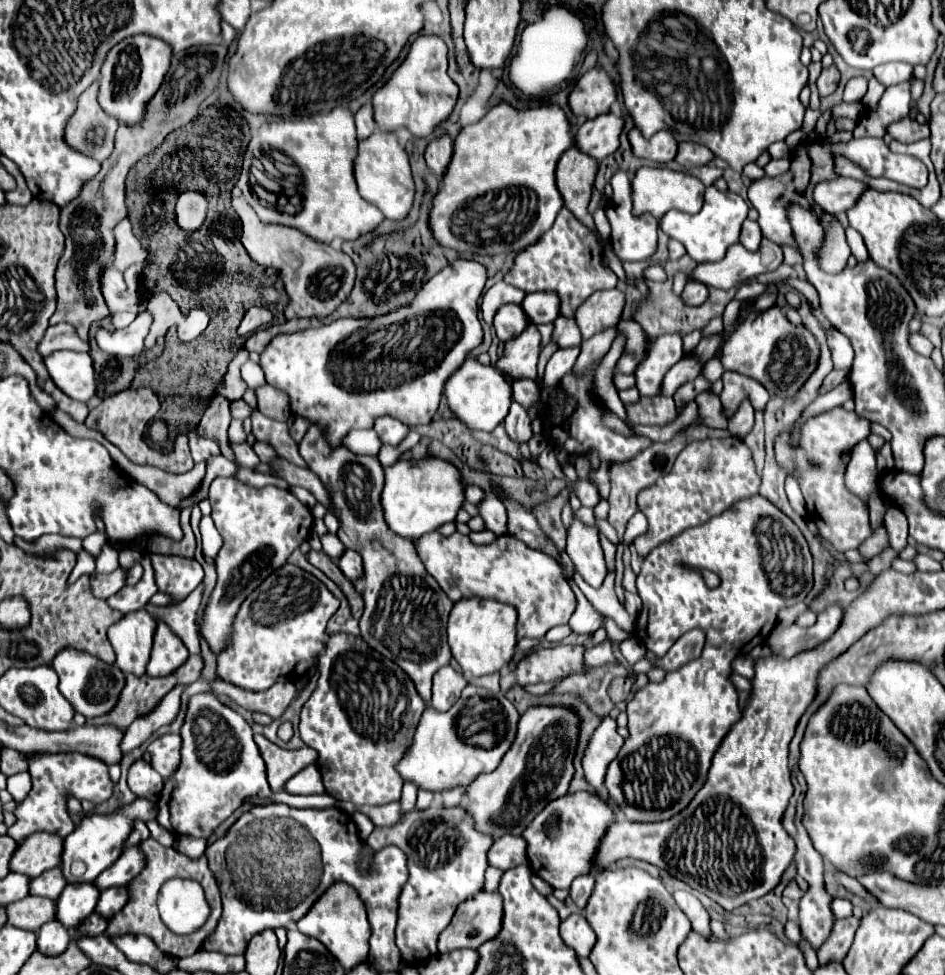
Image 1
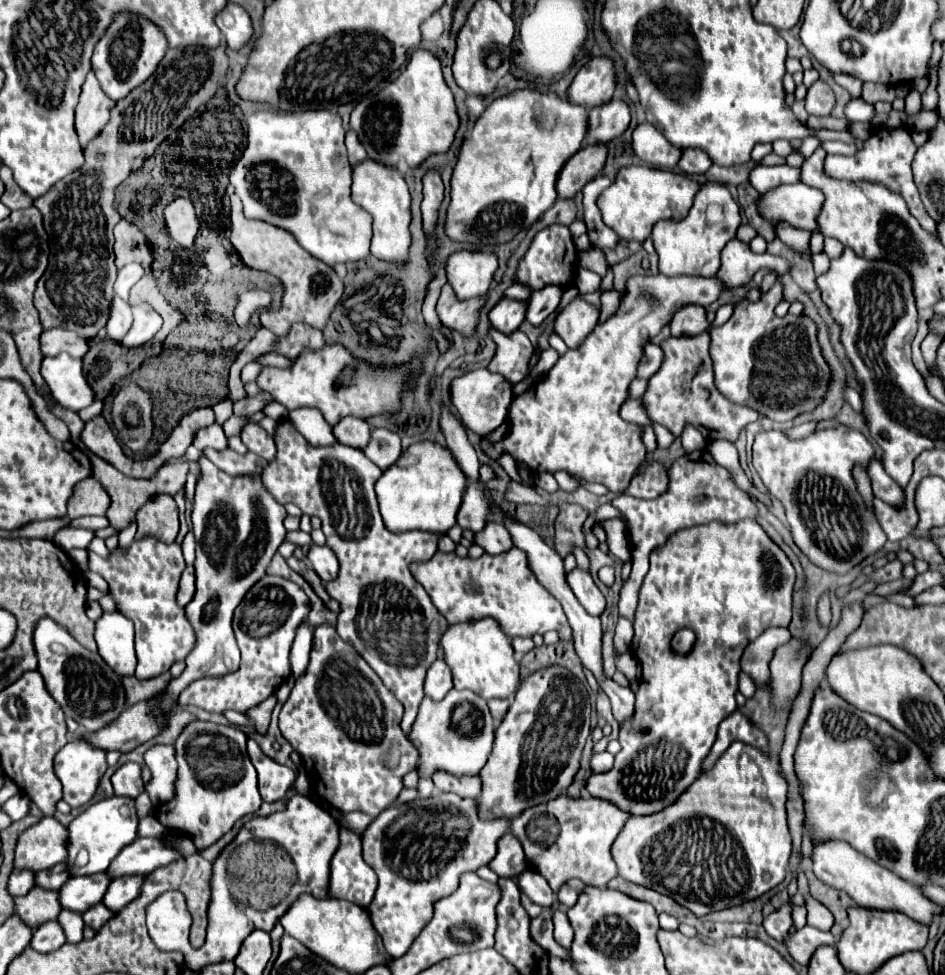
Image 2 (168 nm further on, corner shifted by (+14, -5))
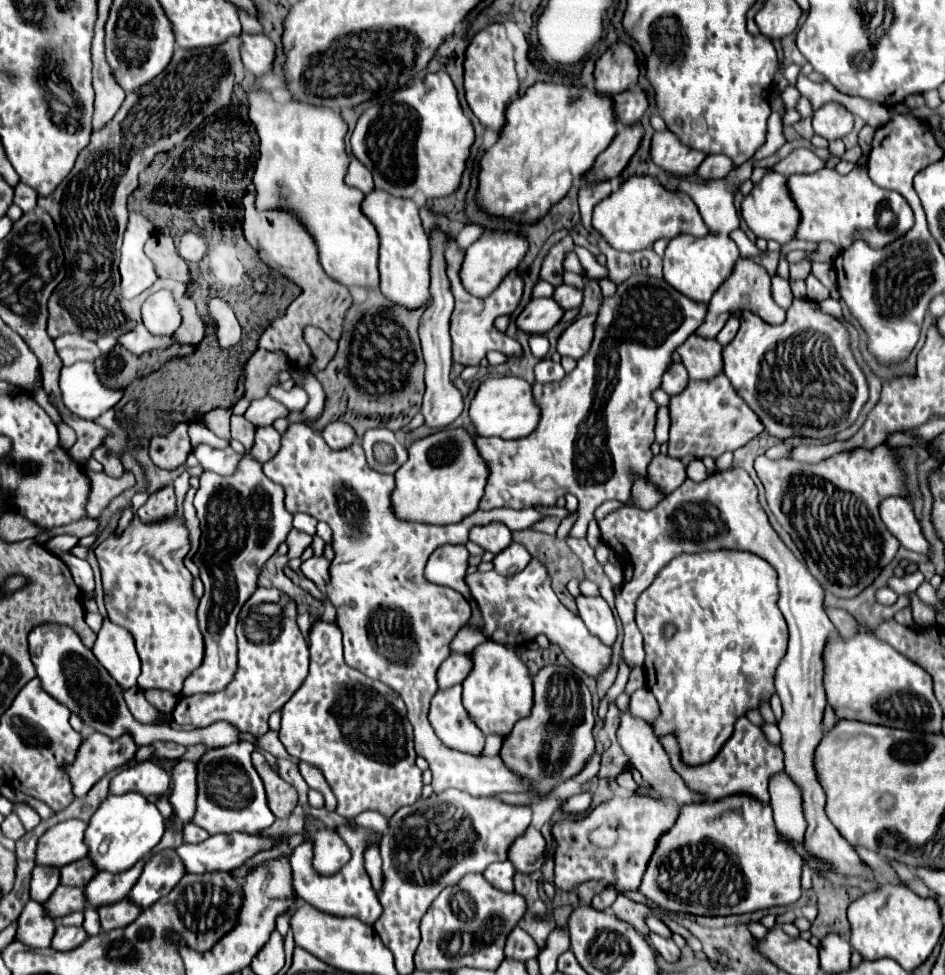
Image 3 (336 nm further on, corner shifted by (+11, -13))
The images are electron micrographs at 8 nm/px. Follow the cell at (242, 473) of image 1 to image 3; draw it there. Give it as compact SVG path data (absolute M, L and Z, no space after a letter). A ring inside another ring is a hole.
M289 422L287 432L283 434L281 448L277 454L263 464L263 472L275 484L281 484L285 490L285 508L295 512L305 512L317 520L323 520L333 530L333 550L335 558L331 562L331 580L327 584L327 596L331 604L337 610L337 626L343 632L343 646L345 646L345 662L363 672L365 676L379 680L393 688L403 702L407 704L407 718L413 726L413 738L415 738L415 752L417 756L423 756L429 762L429 768L433 772L433 792L443 792L447 788L457 788L463 792L469 792L471 796L493 796L497 792L527 792L531 786L523 780L519 780L513 772L505 768L499 756L471 756L457 750L451 750L441 744L441 740L435 736L427 712L429 702L437 692L437 680L435 672L441 666L441 662L449 656L449 644L459 632L463 624L471 618L471 606L469 602L453 588L439 586L429 582L423 576L425 564L429 556L443 544L465 544L469 528L475 524L489 524L489 522L503 522L509 530L525 530L531 528L533 522L541 520L543 514L535 512L533 508L525 510L509 510L509 508L495 508L489 512L477 510L471 516L463 518L459 524L451 526L427 526L427 524L407 524L399 522L389 504L389 494L395 488L395 478L391 474L381 474L369 468L365 460L365 452L361 444L353 444L345 450L331 450L327 448L323 436L307 428L305 424Z

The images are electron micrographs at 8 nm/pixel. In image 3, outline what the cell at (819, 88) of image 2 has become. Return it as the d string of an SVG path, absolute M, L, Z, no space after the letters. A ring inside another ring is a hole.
M835 102L823 104L823 108L819 108L819 112L813 114L815 134L827 140L843 138L845 134L851 132L851 128L853 128L853 116L841 104L835 104Z

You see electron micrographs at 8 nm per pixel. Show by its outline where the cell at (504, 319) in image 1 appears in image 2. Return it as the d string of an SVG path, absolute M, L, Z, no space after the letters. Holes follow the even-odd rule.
M512 298L500 300L490 310L492 328L496 328L500 332L514 332L514 330L518 330L520 324L526 318L526 308L528 308L526 300L512 300Z

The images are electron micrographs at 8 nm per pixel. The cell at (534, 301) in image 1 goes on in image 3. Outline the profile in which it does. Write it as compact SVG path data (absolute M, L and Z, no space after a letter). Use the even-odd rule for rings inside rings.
M557 286L555 288L555 294L553 294L553 300L567 312L567 310L573 310L573 308L579 308L581 306L581 300L583 300L583 292L573 288L573 286Z

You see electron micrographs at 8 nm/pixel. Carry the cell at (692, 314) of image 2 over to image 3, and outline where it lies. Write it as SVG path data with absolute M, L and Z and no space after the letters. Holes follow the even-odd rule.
M695 334L677 348L691 380L709 380L717 376L723 370L721 350L723 346L717 340L703 340Z

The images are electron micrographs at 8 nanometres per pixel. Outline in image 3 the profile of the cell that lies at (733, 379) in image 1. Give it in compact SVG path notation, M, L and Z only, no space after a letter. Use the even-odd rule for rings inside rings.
M721 372L715 380L689 380L685 390L673 394L669 400L671 434L669 434L669 456L713 456L719 458L725 452L733 452L745 446L751 438L763 432L763 424L757 414L737 396L731 382Z

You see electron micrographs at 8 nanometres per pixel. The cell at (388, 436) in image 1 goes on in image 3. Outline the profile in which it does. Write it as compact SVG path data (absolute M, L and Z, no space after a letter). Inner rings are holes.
M343 422L329 424L329 426L321 432L321 436L323 436L323 440L329 444L329 448L333 448L333 450L343 450L343 448L349 448L351 444L357 442L355 430L353 430L349 424L343 424Z

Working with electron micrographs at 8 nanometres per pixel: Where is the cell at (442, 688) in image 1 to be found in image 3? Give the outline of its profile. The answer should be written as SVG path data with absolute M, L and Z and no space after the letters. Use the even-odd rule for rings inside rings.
M451 654L437 672L439 688L453 688L455 684L461 684L471 670L471 658L469 654Z

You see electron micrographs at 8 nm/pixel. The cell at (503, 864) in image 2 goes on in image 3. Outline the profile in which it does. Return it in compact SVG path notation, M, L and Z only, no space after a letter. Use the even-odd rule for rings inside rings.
M533 826L527 828L523 836L519 836L509 848L509 860L515 864L515 872L533 874L543 866L545 838Z

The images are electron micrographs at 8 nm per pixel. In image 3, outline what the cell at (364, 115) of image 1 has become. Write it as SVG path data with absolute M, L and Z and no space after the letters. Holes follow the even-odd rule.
M351 154L351 164L349 164L349 172L347 172L347 178L345 178L347 184L359 188L363 194L371 192L373 190L373 178L371 178L371 172Z

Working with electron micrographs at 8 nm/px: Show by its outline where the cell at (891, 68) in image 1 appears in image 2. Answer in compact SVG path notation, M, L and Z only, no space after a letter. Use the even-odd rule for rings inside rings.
M864 82L864 86L862 86L862 98L864 98L868 104L876 104L876 102L880 102L880 100L892 102L896 96L894 96L894 88L892 88L892 86L874 84L874 82Z

